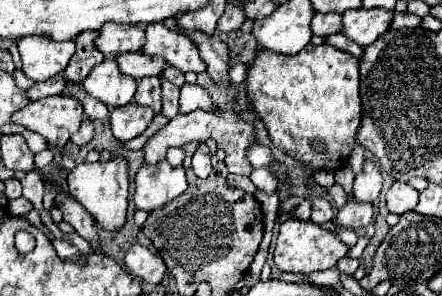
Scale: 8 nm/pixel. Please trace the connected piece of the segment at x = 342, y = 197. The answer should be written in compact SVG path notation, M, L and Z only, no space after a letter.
M335 184L333 189L329 189L329 199L331 199L331 203L333 203L337 209L341 209L351 198L352 195L347 193L339 184Z

